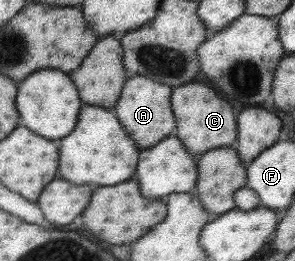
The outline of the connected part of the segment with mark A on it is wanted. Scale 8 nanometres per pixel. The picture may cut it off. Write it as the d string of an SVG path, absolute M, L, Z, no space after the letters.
M133 76L127 80L123 94L115 106L117 108L115 112L141 150L151 148L155 146L155 142L163 140L165 136L175 134L177 123L171 110L171 90L174 88L159 82L151 82L151 78L143 78L143 76Z

